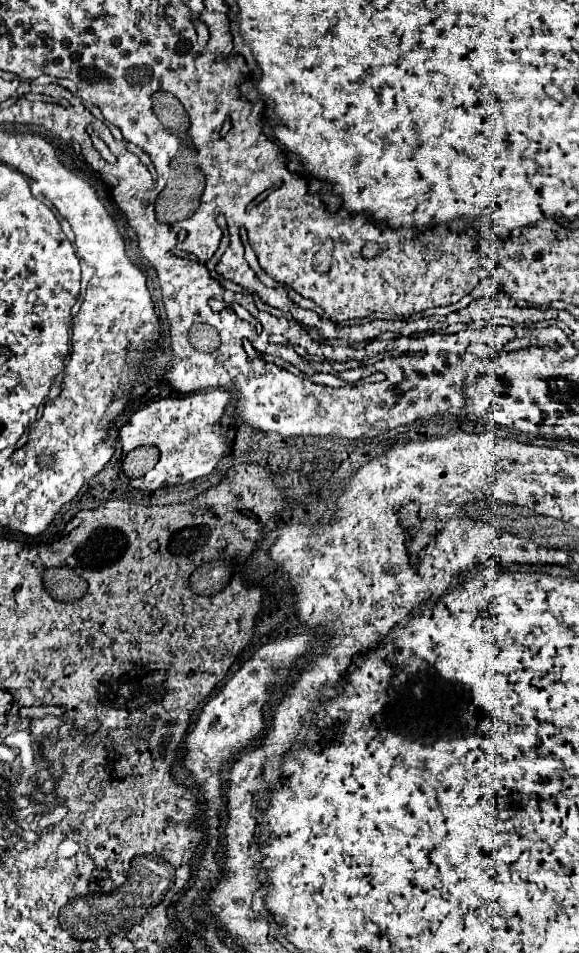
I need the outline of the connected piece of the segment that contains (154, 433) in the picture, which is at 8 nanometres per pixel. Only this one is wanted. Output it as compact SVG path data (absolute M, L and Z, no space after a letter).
M224 388L208 390L208 392L192 392L182 396L170 396L164 400L156 400L142 410L138 410L122 428L120 428L120 442L124 454L152 444L160 450L160 460L156 468L146 472L142 478L130 480L134 488L140 490L158 490L174 484L186 484L196 478L208 476L216 464L224 458L228 450L228 440L222 430L222 416L230 404L232 396Z

